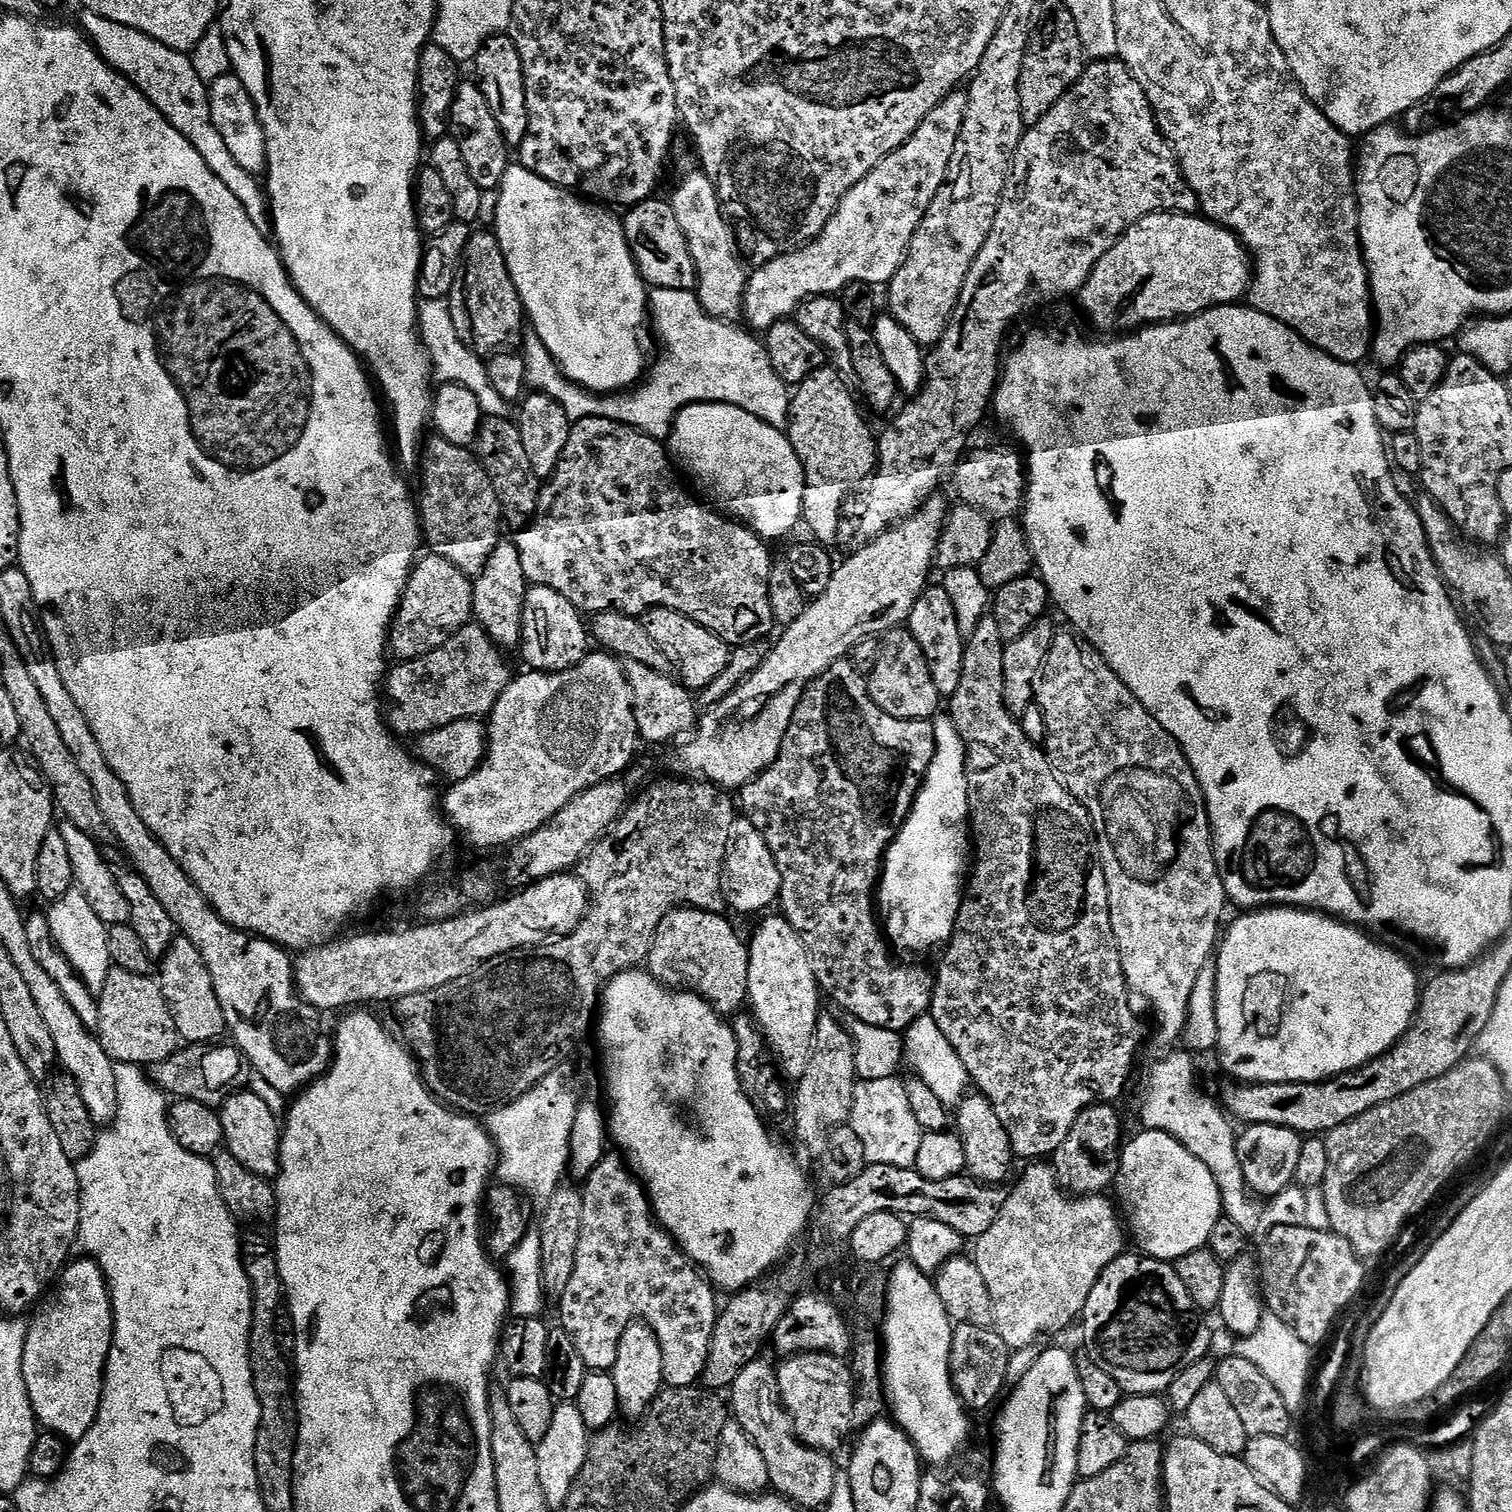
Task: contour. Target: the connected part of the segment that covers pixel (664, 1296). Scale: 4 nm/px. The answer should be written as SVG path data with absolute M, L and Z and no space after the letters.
M623 1155L604 1156L583 1183L582 1193L582 1228L577 1265L565 1292L558 1298L559 1327L564 1328L570 1336L588 1370L608 1372L615 1366L623 1332L631 1324L643 1322L652 1328L661 1344L665 1385L669 1389L699 1385L710 1358L710 1342L714 1338L718 1315L717 1289L661 1226L656 1213L652 1211L652 1202L644 1191L643 1183L634 1175Z

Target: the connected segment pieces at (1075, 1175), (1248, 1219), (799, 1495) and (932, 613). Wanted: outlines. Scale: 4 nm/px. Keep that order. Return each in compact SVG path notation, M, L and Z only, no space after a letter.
M1112 1104L1087 1108L1075 1122L1066 1142L1052 1155L1056 1179L1065 1192L1074 1196L1099 1195L1117 1181L1122 1151L1122 1122Z
M1173 1050L1160 1060L1152 1068L1152 1077L1148 1080L1148 1093L1144 1096L1144 1109L1140 1112L1140 1120L1145 1129L1149 1132L1165 1132L1175 1138L1182 1146L1186 1146L1186 1150L1190 1150L1190 1154L1194 1154L1194 1158L1198 1158L1198 1162L1202 1162L1206 1166L1206 1170L1210 1170L1210 1174L1214 1174L1214 1182L1218 1182L1218 1190L1220 1191L1220 1202L1222 1212L1227 1219L1233 1220L1240 1229L1248 1235L1249 1238L1255 1237L1255 1232L1259 1230L1260 1223L1264 1220L1264 1208L1259 1199L1254 1198L1253 1193L1246 1182L1246 1174L1242 1174L1242 1162L1238 1154L1237 1129L1234 1127L1233 1121L1226 1118L1226 1112L1219 1103L1216 1104L1196 1085L1196 1064L1192 1060L1193 1057L1184 1050Z
M767 1358L750 1362L742 1374L732 1384L730 1412L735 1423L746 1430L746 1434L762 1450L766 1458L766 1470L770 1473L770 1488L775 1495L782 1496L795 1504L797 1509L817 1508L823 1510L834 1494L838 1469L831 1455L807 1448L796 1437L792 1419L788 1417L784 1403L780 1400L780 1383L776 1377L777 1369Z
M929 586L924 589L920 601L908 615L906 628L916 639L918 646L922 646L941 697L951 698L962 682L966 638L958 624L958 614L954 614L954 602L950 602L950 594L946 594L943 586Z

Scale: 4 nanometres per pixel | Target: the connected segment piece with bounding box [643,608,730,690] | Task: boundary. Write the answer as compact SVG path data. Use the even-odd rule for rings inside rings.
M653 608L643 617L643 621L646 630L650 630L650 638L654 638L658 645L658 650L662 650L666 658L670 658L675 675L685 688L708 688L727 670L728 664L730 668L729 645L681 612L672 612L669 608Z

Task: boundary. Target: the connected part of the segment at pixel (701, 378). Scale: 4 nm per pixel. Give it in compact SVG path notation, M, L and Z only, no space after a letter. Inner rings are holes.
M665 288L651 289L650 324L655 339L657 336L668 352L662 353L657 360L655 357L646 382L633 387L627 394L604 395L579 388L565 378L556 360L535 334L527 337L525 348L522 348L527 387L556 399L572 422L591 416L610 418L661 442L671 436L676 415L691 404L733 404L770 426L787 429L790 423L789 385L778 378L767 347L761 341L759 344L751 331L735 328L735 323L726 320L717 320L700 305L695 291Z

